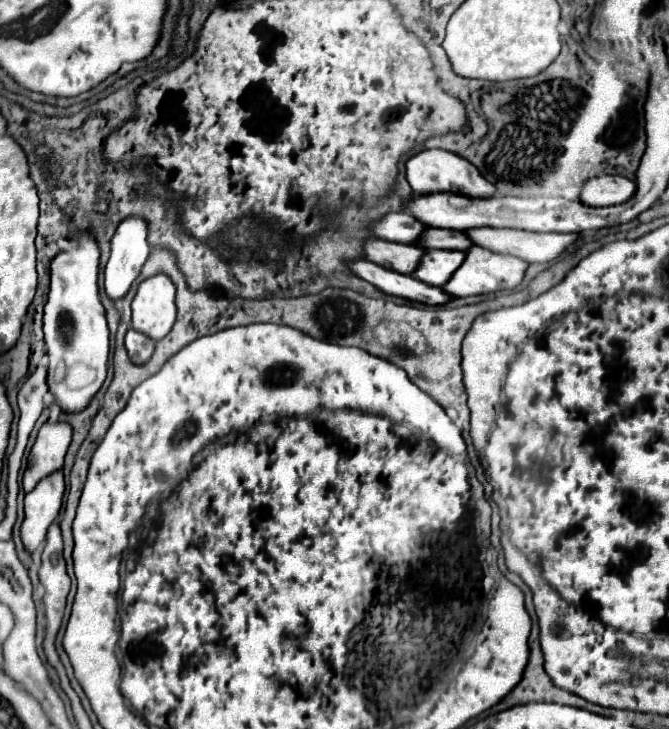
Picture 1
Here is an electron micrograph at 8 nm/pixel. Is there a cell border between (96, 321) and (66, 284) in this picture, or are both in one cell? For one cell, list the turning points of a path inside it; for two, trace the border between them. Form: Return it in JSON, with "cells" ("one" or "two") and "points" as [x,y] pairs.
{"cells":"one","points":[[86,301]]}

